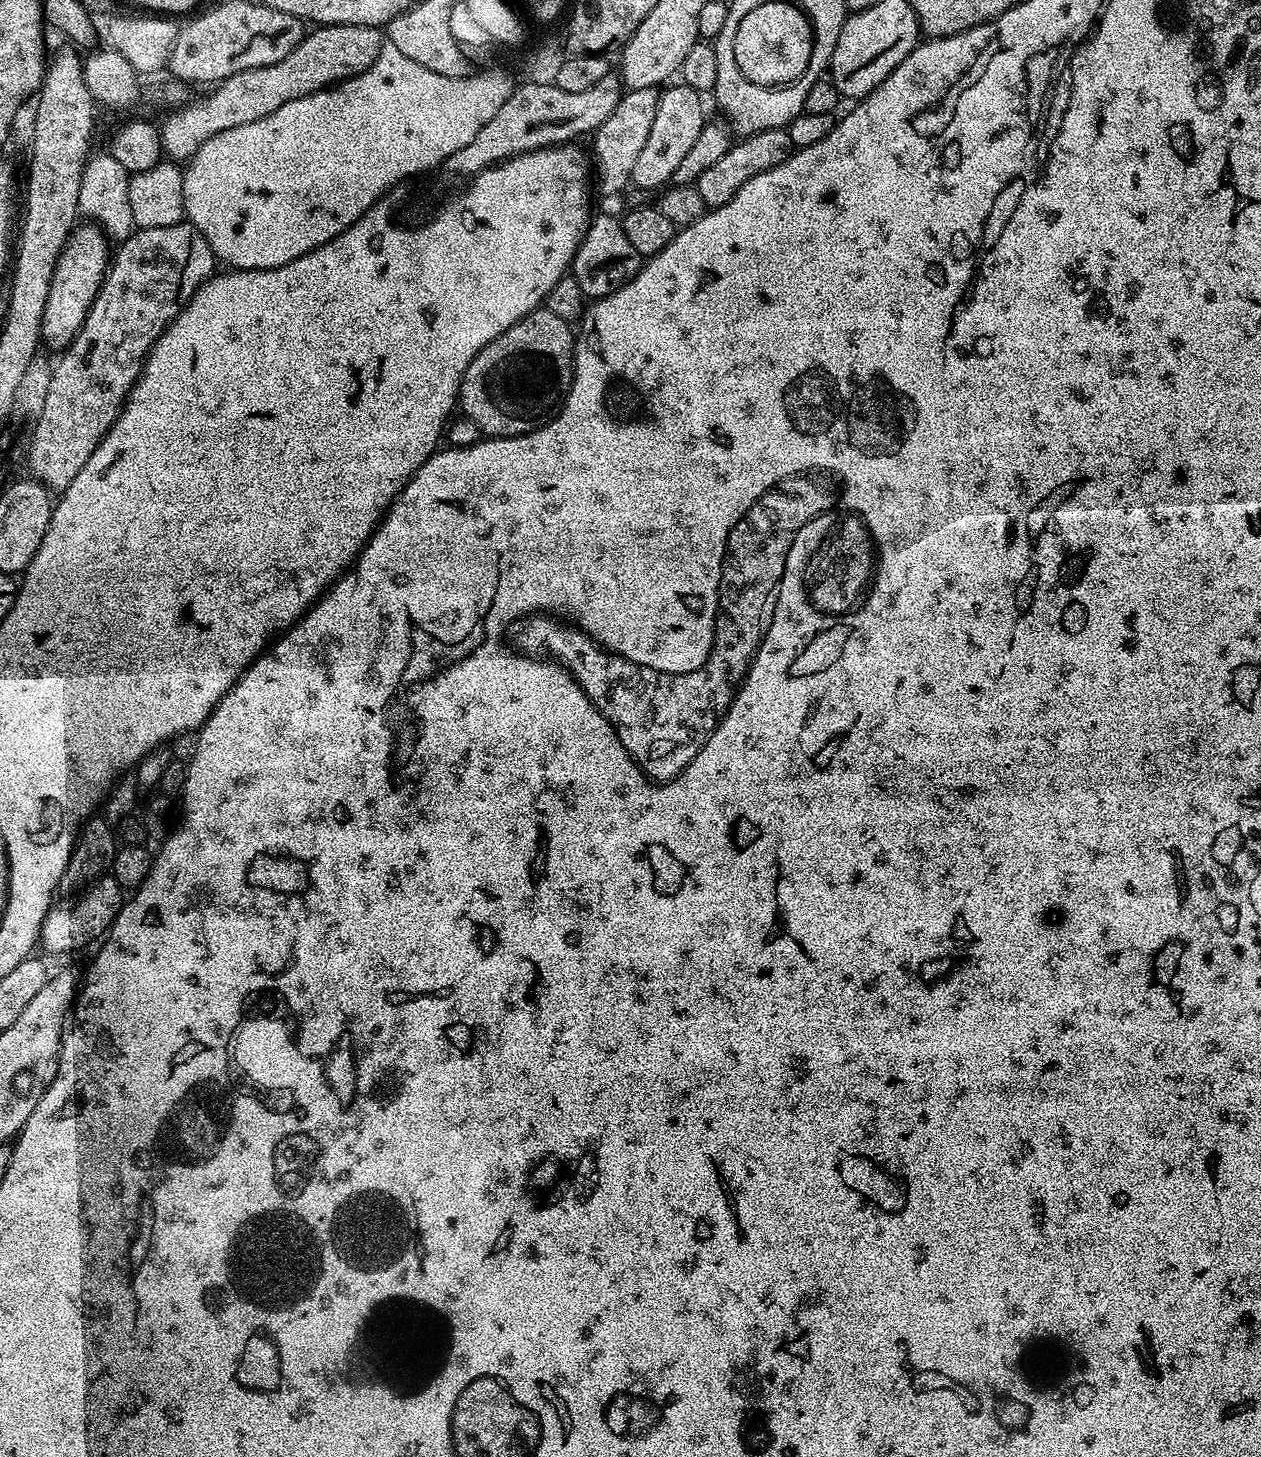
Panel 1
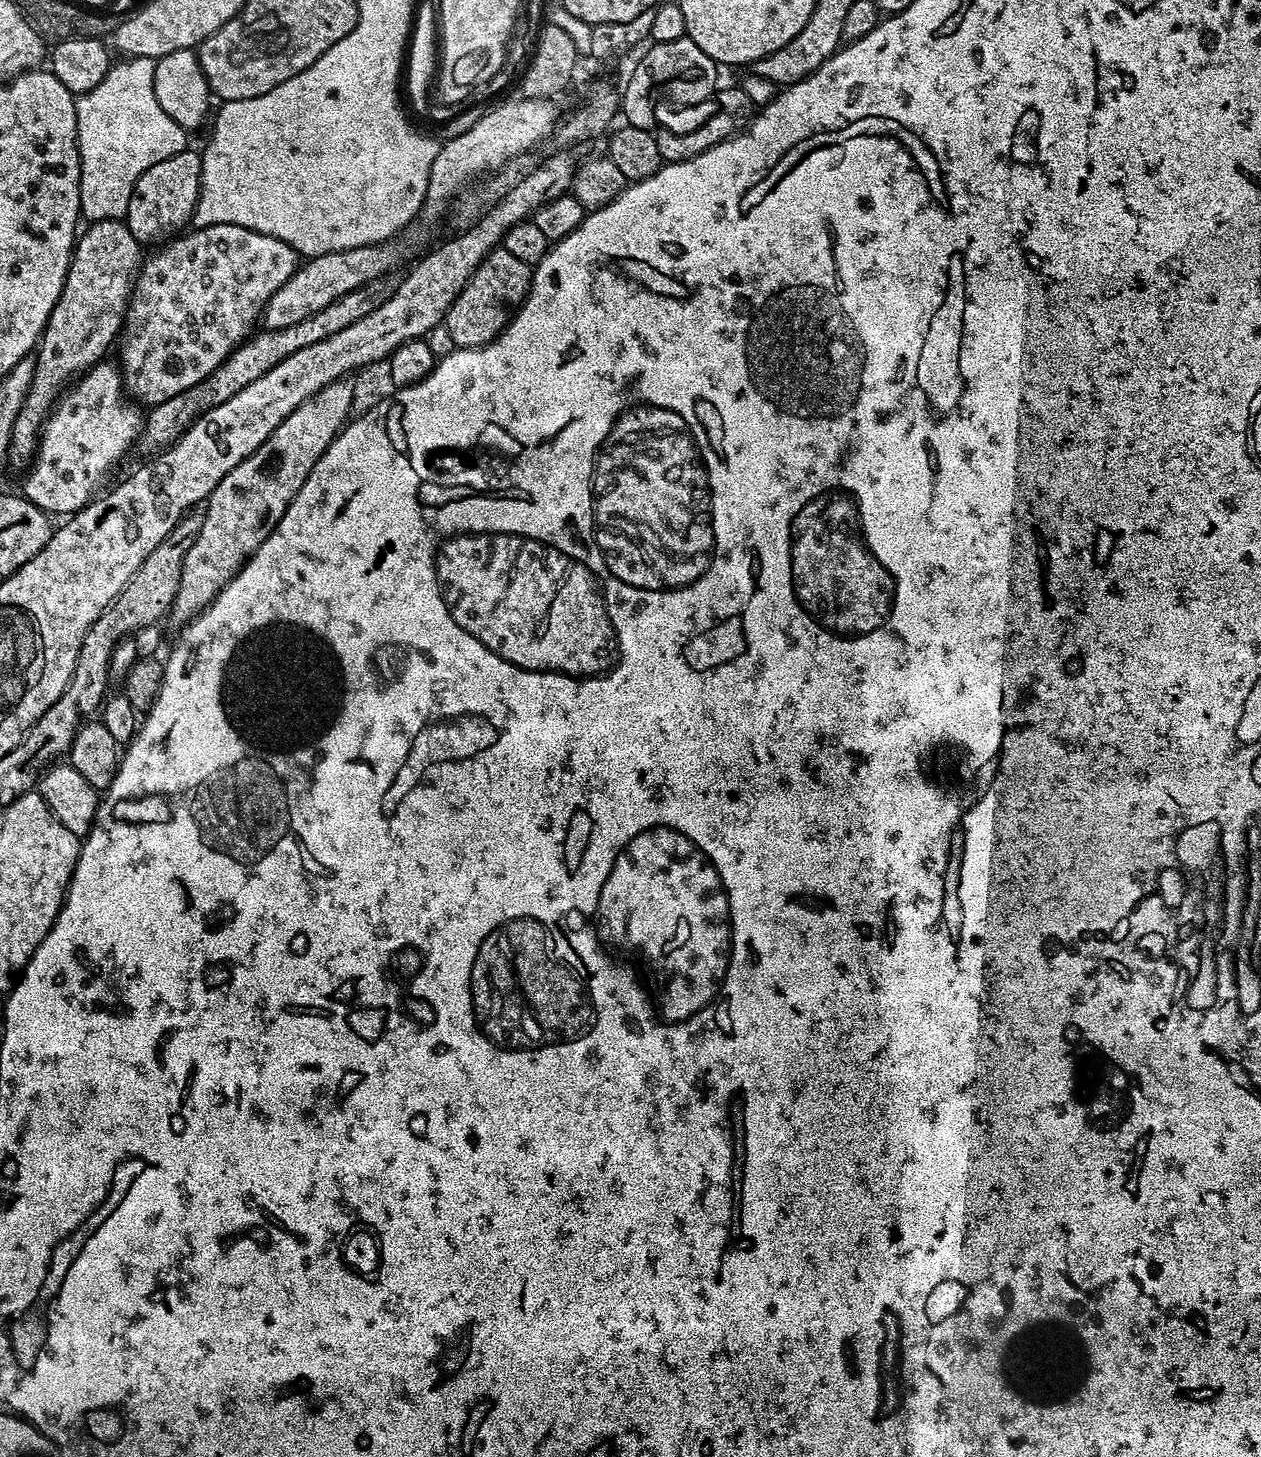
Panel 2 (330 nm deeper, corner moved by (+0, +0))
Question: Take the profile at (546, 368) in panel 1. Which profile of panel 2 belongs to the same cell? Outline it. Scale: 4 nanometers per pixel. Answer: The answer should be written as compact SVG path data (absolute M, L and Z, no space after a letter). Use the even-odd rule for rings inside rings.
M497 246L474 270L466 282L462 294L454 298L446 317L450 338L461 348L478 348L489 344L505 327L510 319L510 309L520 305L532 285L533 265L514 258L503 246Z

